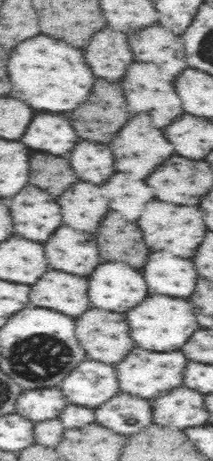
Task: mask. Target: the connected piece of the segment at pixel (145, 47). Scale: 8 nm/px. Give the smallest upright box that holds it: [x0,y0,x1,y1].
[128,26,188,78]

